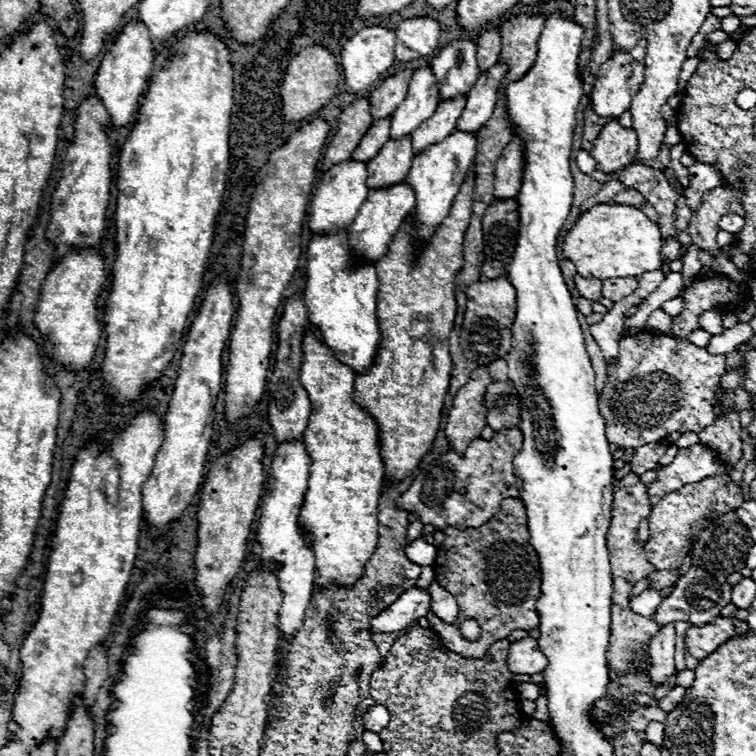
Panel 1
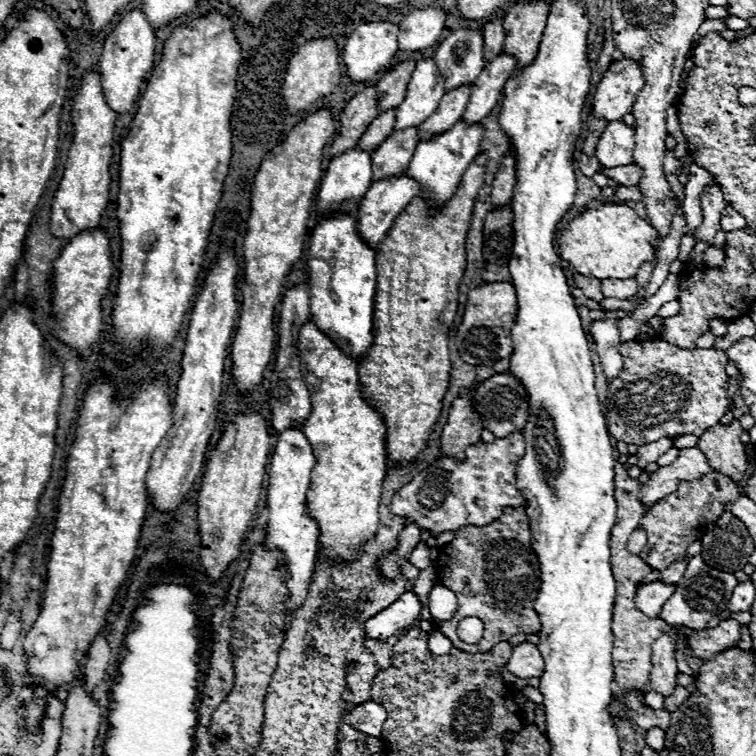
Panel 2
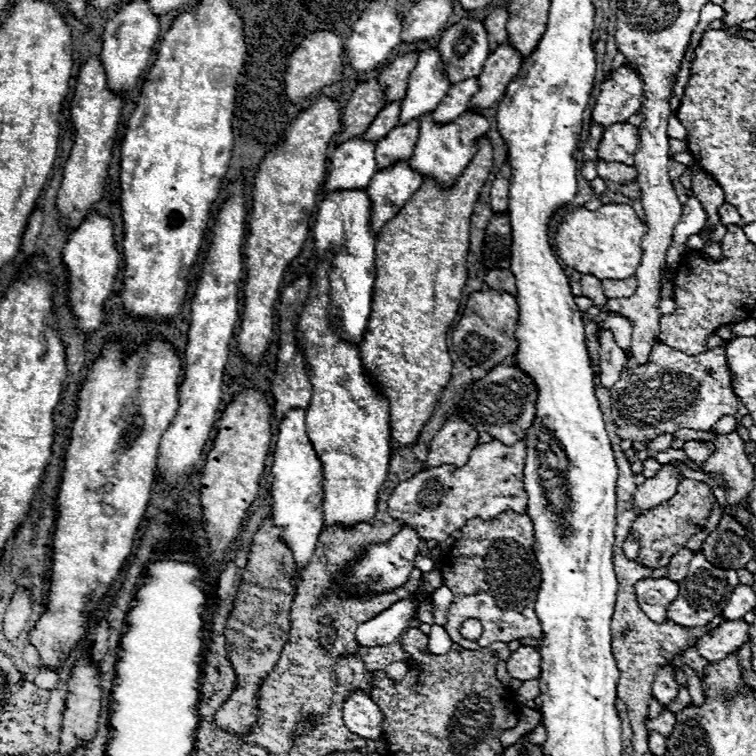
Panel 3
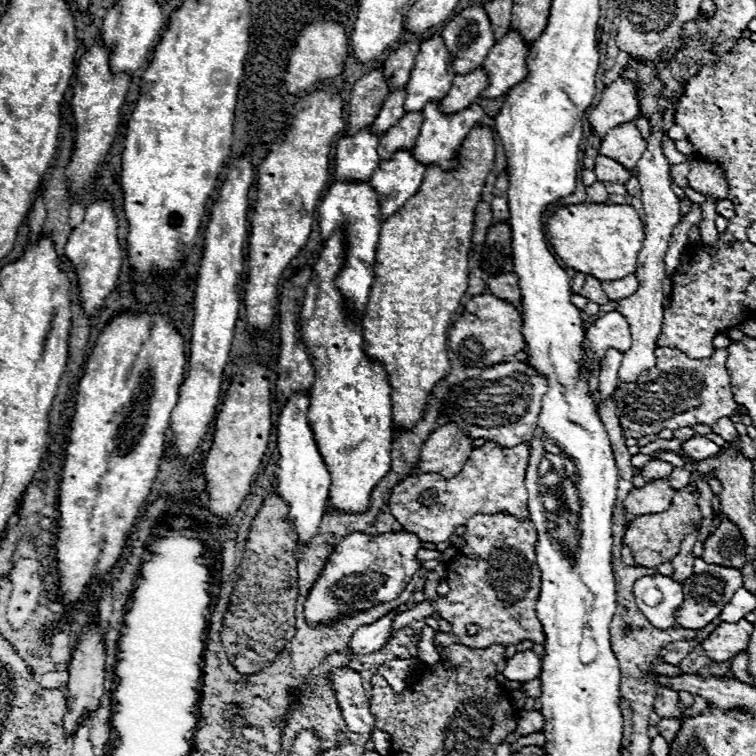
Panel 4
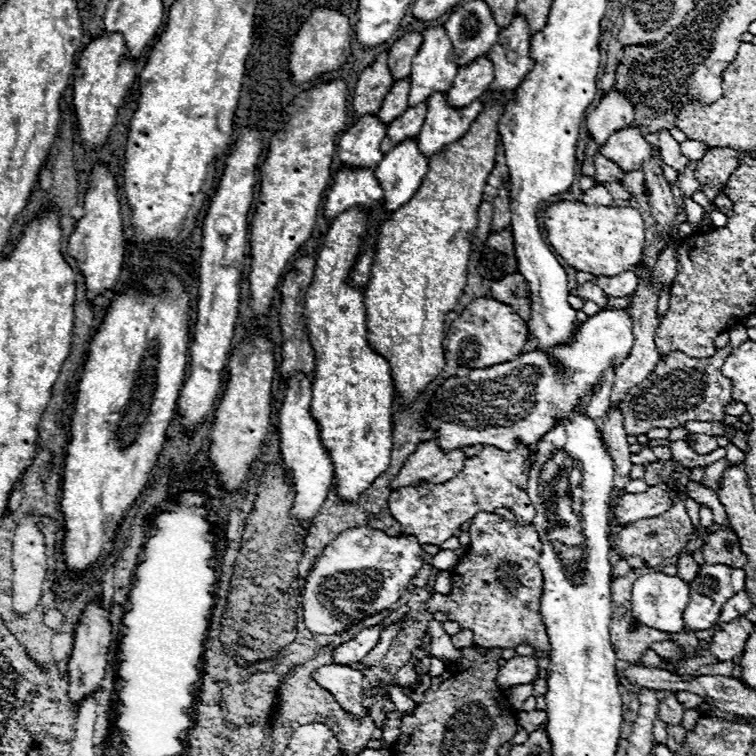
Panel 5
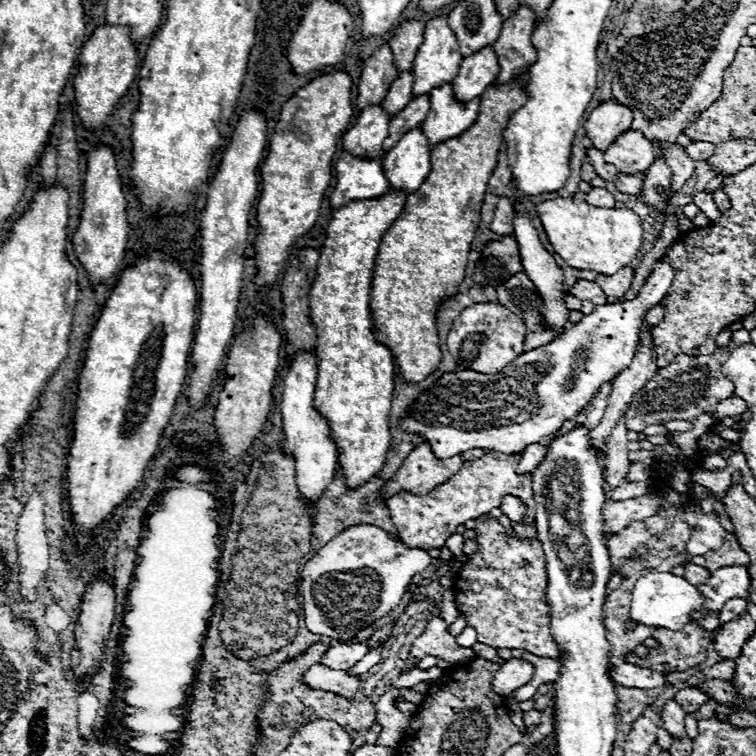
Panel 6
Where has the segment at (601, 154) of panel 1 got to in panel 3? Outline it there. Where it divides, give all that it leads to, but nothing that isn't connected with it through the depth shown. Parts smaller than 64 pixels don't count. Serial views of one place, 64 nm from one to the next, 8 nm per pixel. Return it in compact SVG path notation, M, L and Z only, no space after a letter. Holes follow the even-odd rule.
M618 122L612 124L608 130L604 130L598 146L598 158L604 162L634 166L636 148L638 148L638 128L626 122Z

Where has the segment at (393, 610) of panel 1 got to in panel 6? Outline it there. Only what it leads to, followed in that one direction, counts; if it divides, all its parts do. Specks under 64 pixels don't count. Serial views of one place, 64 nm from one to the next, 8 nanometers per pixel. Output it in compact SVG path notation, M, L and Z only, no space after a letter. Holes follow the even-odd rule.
M368 640L366 642L348 642L348 644L336 644L328 648L328 652L322 658L324 666L330 666L334 670L348 670L352 668L362 656L368 654Z

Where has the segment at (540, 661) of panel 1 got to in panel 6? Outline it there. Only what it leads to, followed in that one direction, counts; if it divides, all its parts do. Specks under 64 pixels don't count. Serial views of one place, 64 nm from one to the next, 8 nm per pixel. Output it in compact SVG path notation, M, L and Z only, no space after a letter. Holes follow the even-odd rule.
M512 658L502 664L502 668L494 674L492 690L500 696L508 696L512 690L528 684L534 676L534 666L522 658Z

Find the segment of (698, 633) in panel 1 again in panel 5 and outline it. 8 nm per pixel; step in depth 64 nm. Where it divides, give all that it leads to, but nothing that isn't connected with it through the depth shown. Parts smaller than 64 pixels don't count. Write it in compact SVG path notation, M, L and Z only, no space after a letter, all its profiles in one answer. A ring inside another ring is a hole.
M736 618L734 622L722 622L722 628L716 628L712 640L706 644L706 648L710 650L710 654L720 660L734 660L736 656L742 656L744 652L744 644L748 640L748 636L752 634L754 624L750 620Z

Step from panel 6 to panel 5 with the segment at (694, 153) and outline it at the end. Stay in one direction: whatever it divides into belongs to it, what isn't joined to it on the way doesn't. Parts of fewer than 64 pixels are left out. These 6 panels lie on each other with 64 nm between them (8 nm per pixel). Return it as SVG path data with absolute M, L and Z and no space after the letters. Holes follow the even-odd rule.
M686 140L680 144L680 150L682 154L688 158L688 160L700 160L704 154L706 154L706 146L696 142L696 140Z

